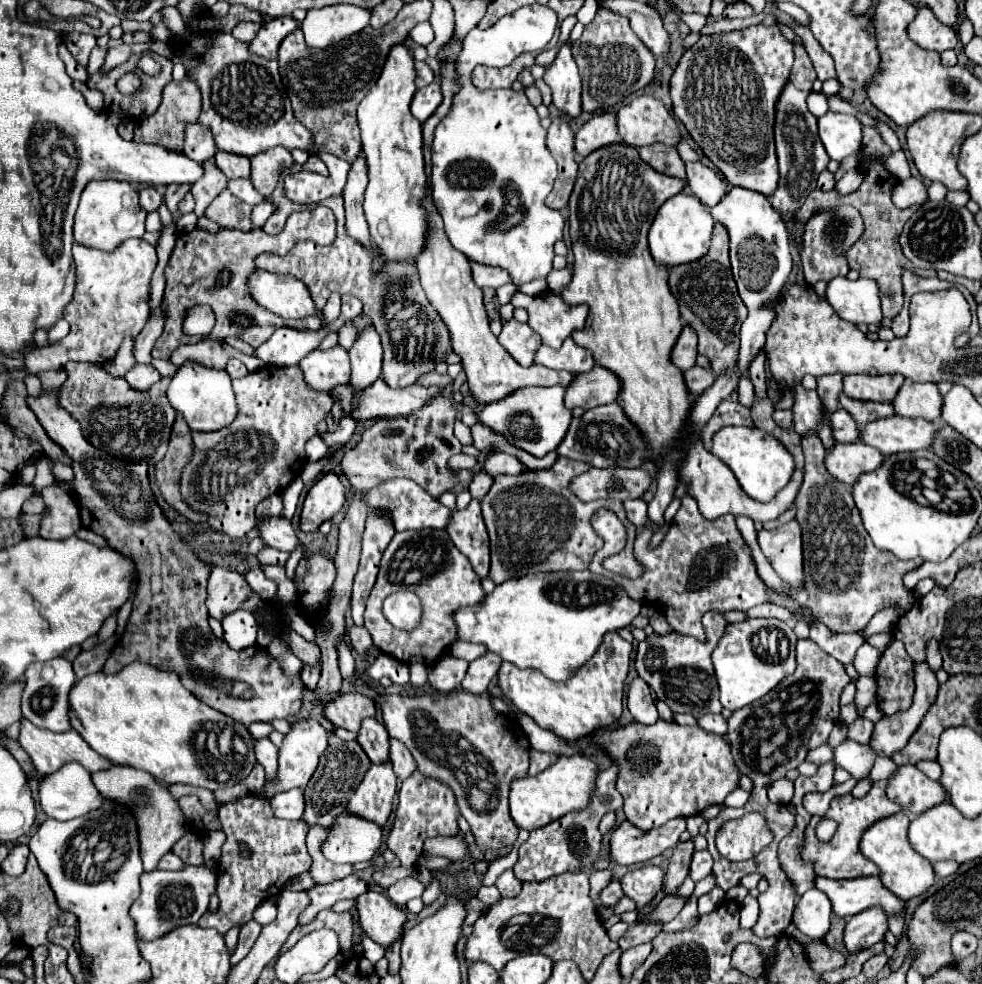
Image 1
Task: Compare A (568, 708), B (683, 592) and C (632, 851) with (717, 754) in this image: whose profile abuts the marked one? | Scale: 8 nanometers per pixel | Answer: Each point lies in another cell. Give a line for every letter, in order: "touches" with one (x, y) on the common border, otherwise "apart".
A: touches (593, 735)
B: apart
C: touches (655, 827)

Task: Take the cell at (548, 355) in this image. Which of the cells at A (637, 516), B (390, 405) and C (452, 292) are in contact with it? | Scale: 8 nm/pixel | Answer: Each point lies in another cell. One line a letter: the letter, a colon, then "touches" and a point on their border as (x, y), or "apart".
A: apart
B: apart
C: touches (555, 369)

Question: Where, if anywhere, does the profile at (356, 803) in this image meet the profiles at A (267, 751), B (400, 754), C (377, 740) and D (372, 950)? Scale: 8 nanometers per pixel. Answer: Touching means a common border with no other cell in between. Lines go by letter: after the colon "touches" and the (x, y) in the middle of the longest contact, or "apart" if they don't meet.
A: apart
B: touches (393, 772)
C: touches (380, 763)
D: apart

